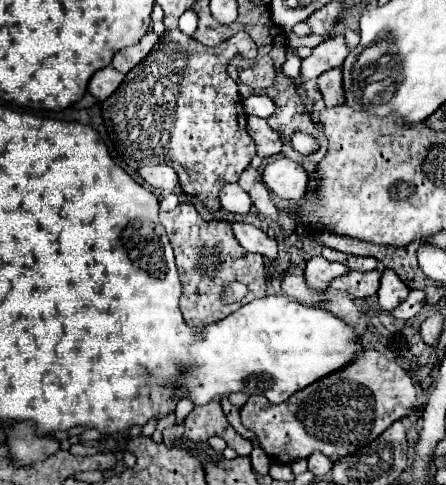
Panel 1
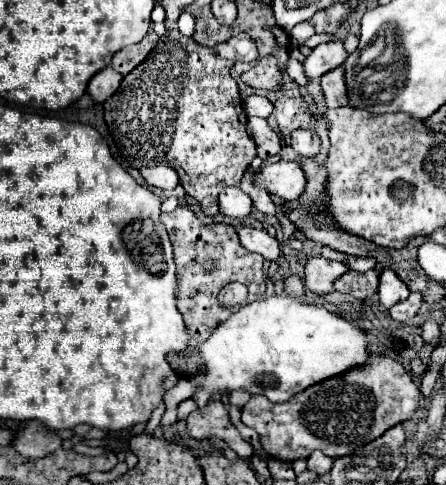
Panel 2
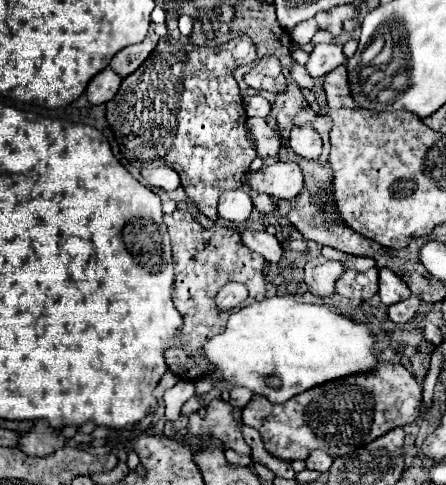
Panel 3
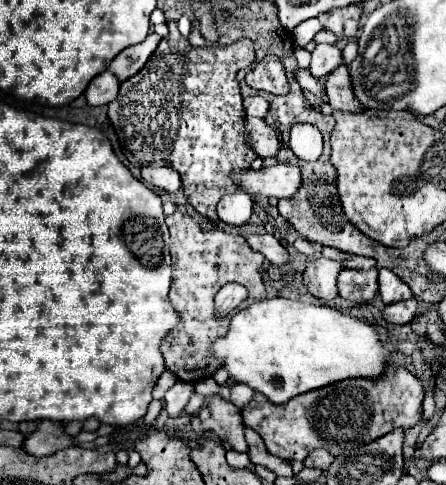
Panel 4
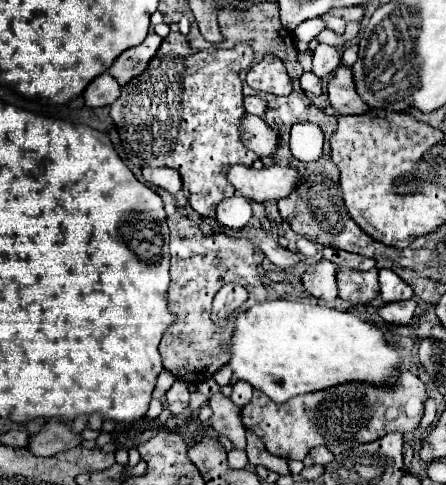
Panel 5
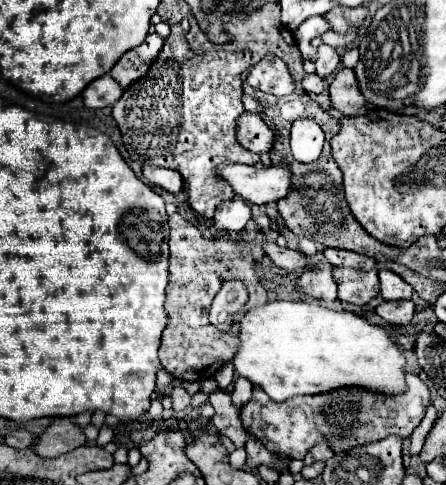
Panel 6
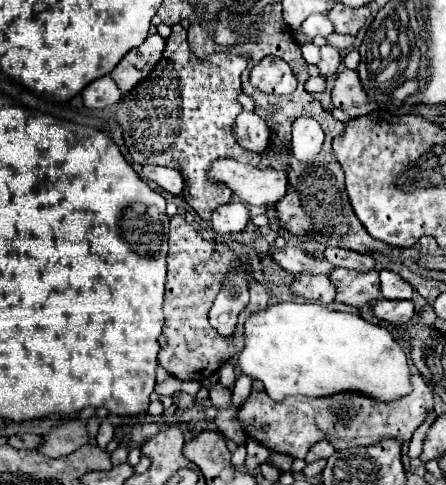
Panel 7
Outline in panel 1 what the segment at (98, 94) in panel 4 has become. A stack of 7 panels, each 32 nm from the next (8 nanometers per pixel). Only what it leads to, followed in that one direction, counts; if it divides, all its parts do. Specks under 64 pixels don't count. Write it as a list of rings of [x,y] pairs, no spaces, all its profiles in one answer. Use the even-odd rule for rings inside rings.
[[[106,66],[106,68],[102,68],[100,72],[96,72],[92,76],[92,80],[88,82],[88,92],[92,96],[104,100],[104,98],[108,98],[120,86],[122,80],[124,80],[124,74],[122,72],[118,72],[112,66]]]

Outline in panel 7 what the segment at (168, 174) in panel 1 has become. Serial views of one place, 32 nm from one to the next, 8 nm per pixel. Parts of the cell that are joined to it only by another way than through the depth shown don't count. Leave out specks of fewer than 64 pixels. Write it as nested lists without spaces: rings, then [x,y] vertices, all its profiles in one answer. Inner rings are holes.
[[[144,166],[142,168],[144,172],[144,178],[158,184],[160,188],[164,188],[166,192],[178,196],[184,192],[184,180],[182,180],[182,174],[178,170],[172,170],[172,168],[164,168],[164,166]]]

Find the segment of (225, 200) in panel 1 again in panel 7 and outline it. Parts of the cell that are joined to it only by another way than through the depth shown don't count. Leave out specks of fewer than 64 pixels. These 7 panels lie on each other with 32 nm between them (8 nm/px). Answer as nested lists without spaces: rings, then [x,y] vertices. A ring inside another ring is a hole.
[[[228,202],[216,208],[212,214],[212,228],[218,234],[230,234],[230,232],[242,232],[250,220],[250,210],[242,202]]]

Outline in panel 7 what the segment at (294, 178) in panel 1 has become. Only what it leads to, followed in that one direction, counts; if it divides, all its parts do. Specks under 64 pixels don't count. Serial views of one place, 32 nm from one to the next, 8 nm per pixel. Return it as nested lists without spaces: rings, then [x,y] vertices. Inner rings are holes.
[[[230,158],[218,160],[210,168],[208,176],[214,182],[228,184],[228,188],[246,204],[276,204],[288,190],[286,170],[256,168]]]

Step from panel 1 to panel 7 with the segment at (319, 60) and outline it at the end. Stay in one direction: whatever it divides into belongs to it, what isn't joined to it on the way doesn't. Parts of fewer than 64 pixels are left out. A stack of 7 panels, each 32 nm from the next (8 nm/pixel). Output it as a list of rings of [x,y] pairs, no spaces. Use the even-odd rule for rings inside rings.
[[[322,46],[322,48],[320,48],[320,62],[318,62],[316,66],[318,66],[322,78],[334,76],[334,74],[342,68],[340,52],[338,52],[336,48],[332,48],[332,46]]]

